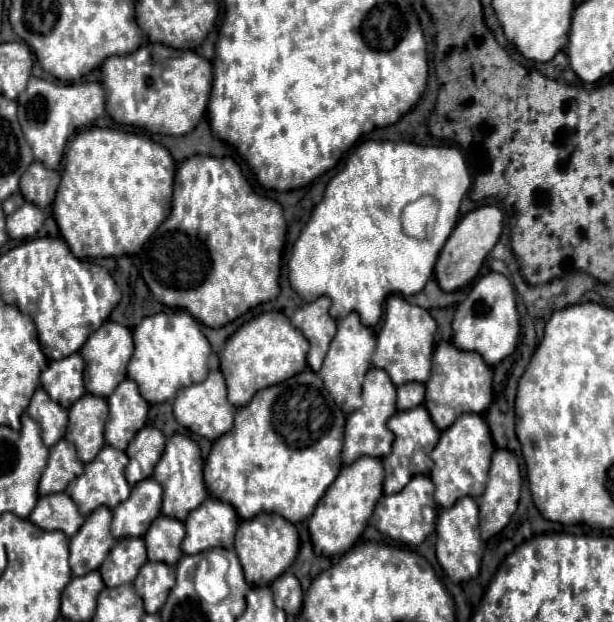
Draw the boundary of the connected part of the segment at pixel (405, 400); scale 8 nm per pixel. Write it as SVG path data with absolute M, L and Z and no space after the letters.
M409 382L397 388L397 410L411 410L425 400L425 384Z

